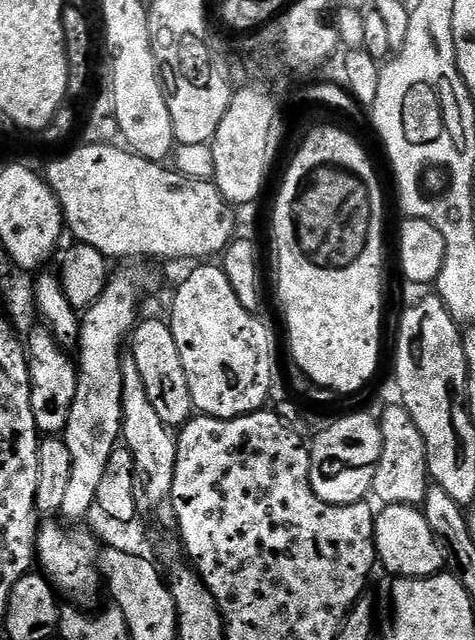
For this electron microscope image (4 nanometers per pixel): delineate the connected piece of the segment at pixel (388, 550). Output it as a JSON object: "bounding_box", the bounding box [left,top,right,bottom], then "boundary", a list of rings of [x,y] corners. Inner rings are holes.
{"bounding_box":[373,505,445,578],"boundary":[[[416,505],[384,507],[373,523],[373,544],[377,548],[377,562],[398,578],[429,578],[442,573],[445,566],[445,555],[437,545],[424,513]]]}

